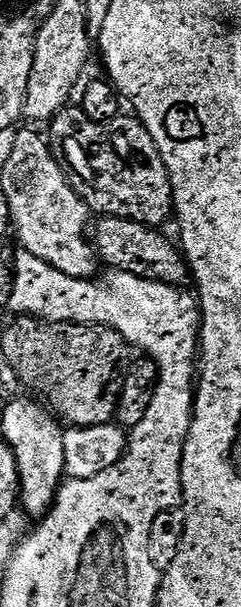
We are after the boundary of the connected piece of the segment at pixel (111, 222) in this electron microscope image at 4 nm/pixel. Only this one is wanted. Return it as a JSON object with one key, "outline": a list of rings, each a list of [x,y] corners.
{"outline":[[[103,216],[94,219],[91,224],[91,243],[98,261],[106,269],[114,272],[126,272],[144,280],[154,280],[160,284],[181,286],[185,276],[187,280],[187,264],[182,253],[178,251],[165,236],[160,236],[156,227],[131,222],[114,216]]]}

